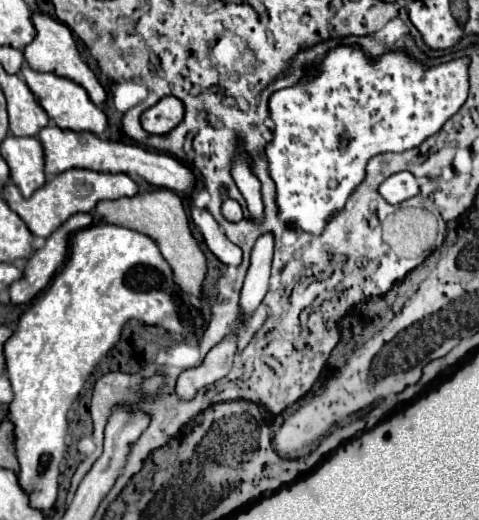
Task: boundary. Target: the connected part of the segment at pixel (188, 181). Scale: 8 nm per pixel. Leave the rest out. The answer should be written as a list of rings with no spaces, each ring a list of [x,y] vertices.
[[[46,126],[40,130],[38,140],[44,146],[44,172],[46,176],[60,174],[70,168],[86,168],[94,172],[110,172],[110,174],[138,174],[148,184],[168,188],[180,194],[190,194],[194,186],[194,174],[182,162],[172,158],[170,154],[154,152],[136,144],[122,142],[104,142],[92,132],[70,132],[58,126]]]

